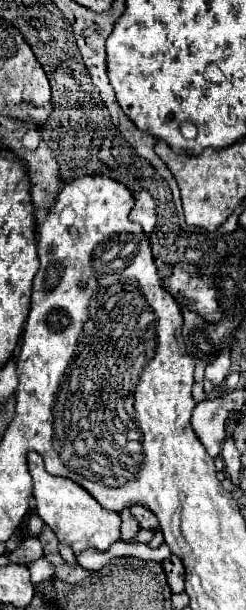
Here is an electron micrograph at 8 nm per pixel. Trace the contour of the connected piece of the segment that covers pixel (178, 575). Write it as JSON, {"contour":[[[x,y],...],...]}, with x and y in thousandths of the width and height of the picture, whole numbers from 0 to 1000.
{"contour":[[[691,910],[683,916],[659,920],[675,943],[683,943],[683,956],[699,972],[740,972],[748,969],[748,926],[715,910]]]}

